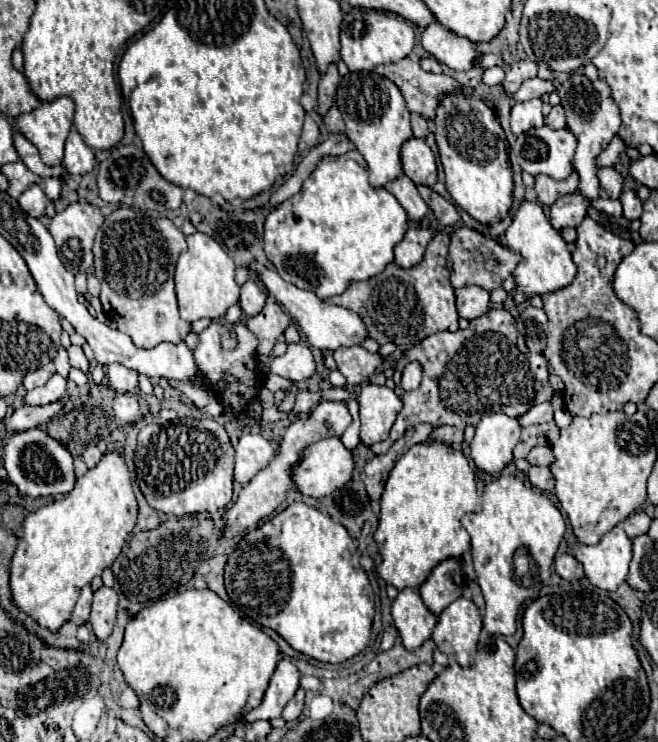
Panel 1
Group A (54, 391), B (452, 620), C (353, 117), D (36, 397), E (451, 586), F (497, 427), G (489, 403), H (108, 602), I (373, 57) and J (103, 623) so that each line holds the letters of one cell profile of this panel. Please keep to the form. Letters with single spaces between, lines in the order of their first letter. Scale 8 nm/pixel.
A D
B
C
E
F
G
H J
I

